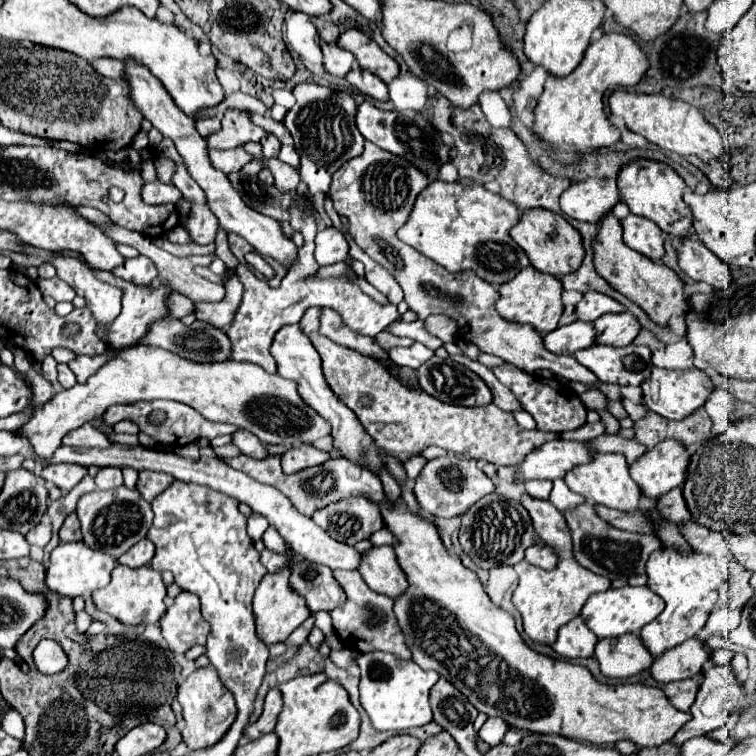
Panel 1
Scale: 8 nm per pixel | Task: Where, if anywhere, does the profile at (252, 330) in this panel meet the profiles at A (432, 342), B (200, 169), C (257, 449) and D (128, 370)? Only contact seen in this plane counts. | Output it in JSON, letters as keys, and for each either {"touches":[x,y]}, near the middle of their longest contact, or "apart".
{"A":{"touches":[400,320]},"B":{"touches":[294,258]},"C":"apart","D":{"touches":[254,363]}}

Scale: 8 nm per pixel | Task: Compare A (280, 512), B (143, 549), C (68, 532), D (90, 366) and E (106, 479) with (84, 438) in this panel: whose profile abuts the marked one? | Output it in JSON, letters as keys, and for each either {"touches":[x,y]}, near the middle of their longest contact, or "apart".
{"A":{"touches":[86,447]},"B":"apart","C":"apart","D":"apart","E":"apart"}

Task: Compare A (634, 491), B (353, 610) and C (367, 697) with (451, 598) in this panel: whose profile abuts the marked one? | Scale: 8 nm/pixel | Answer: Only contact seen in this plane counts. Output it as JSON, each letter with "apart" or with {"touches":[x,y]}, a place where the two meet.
{"A":"apart","B":{"touches":[401,629]},"C":{"touches":[425,668]}}

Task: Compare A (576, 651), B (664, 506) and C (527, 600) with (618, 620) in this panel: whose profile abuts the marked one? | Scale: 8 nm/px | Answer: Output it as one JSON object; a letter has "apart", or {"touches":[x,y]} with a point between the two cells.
{"A":{"touches":[589,627]},"B":"apart","C":{"touches":[592,595]}}

